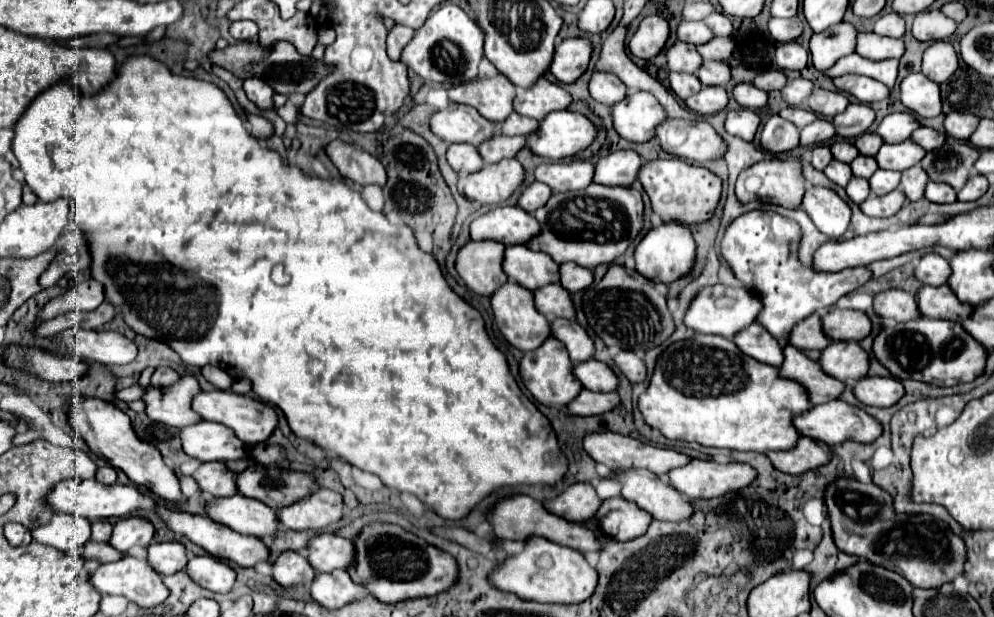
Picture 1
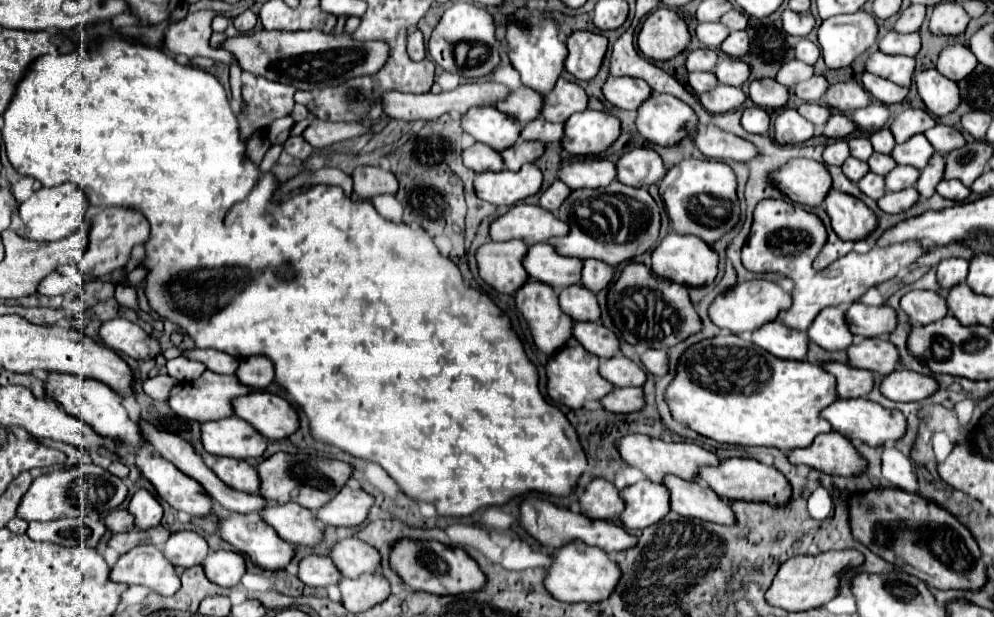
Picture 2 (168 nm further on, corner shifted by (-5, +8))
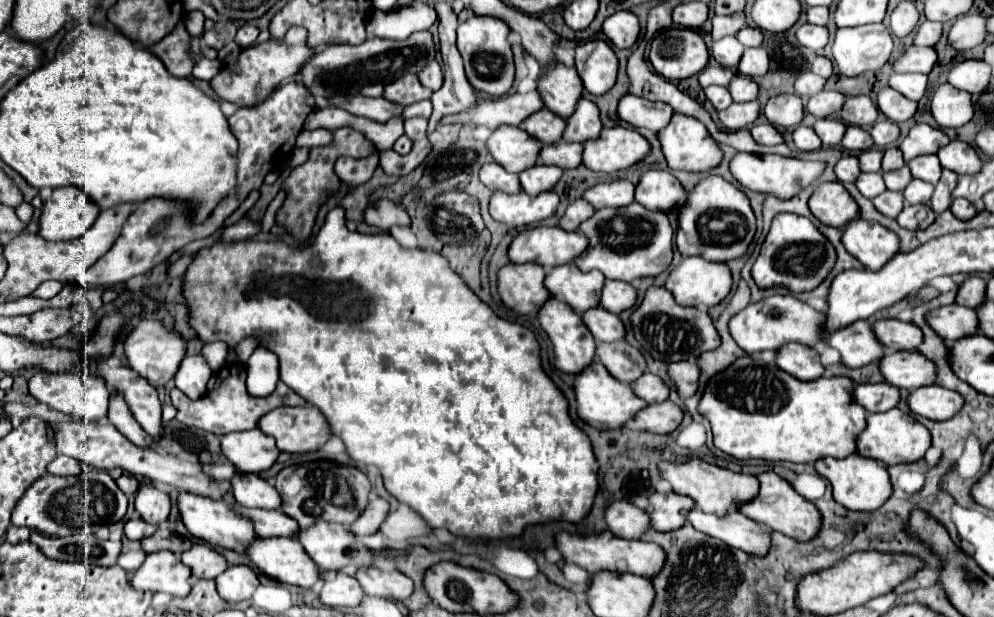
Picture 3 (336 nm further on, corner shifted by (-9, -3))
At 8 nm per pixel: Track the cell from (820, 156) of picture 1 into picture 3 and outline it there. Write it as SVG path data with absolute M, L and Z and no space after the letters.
M844 155L838 165L834 167L836 171L836 177L838 181L842 183L854 183L860 175L860 163L858 163L858 157L856 155Z

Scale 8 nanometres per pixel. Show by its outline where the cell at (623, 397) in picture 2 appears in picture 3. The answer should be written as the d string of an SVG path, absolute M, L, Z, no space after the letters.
M664 401L664 403L656 403L656 405L642 409L634 417L634 423L638 431L672 433L682 423L682 417L684 417L684 411L676 403Z

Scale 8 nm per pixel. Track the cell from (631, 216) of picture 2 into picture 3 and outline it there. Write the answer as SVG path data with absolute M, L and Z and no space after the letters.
M632 203L624 209L598 209L592 219L580 225L580 231L588 237L590 245L574 265L580 271L598 269L606 279L634 281L642 277L658 277L672 263L672 227L662 211L648 211L640 203Z

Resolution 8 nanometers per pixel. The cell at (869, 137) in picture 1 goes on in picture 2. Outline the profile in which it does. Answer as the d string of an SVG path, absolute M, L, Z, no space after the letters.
M888 126L876 130L876 132L870 136L870 142L872 142L872 148L874 148L876 152L882 152L882 154L890 154L892 148L894 148L894 144L896 144L892 132L888 130Z

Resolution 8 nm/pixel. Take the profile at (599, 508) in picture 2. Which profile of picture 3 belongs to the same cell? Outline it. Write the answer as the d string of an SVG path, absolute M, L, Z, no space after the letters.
M626 501L612 503L604 517L610 531L624 539L640 539L646 531L650 531L648 513Z

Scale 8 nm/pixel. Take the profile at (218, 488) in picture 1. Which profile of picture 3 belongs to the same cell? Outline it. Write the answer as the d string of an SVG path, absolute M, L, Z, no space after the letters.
M240 473L230 479L232 493L242 507L258 507L258 509L280 509L278 491L258 475Z

